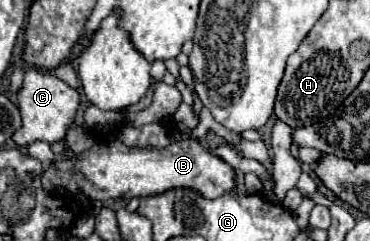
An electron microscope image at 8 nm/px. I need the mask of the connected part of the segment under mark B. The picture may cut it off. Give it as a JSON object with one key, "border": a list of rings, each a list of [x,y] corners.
{"border":[[[119,139],[109,143],[95,143],[89,151],[75,155],[73,159],[55,161],[43,171],[43,187],[47,191],[83,191],[89,199],[133,199],[159,195],[169,189],[193,189],[205,199],[217,199],[237,189],[235,169],[221,157],[209,151],[207,145],[197,139],[173,141],[163,149],[155,147],[127,147]]]}

